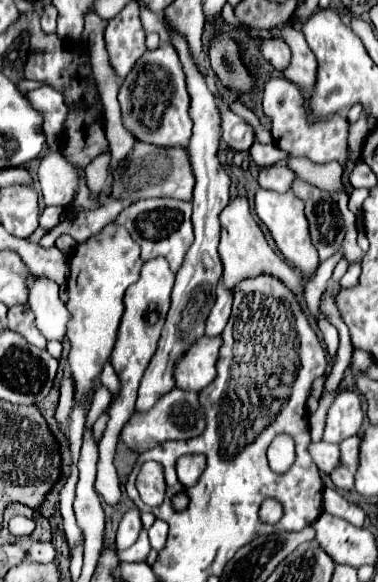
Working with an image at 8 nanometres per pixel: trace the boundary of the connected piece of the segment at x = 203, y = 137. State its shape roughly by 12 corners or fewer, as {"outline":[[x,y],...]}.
{"outline":[[181,35],[191,95],[195,241],[177,271],[137,409],[175,387],[173,363],[203,335],[221,277],[219,109]]}

